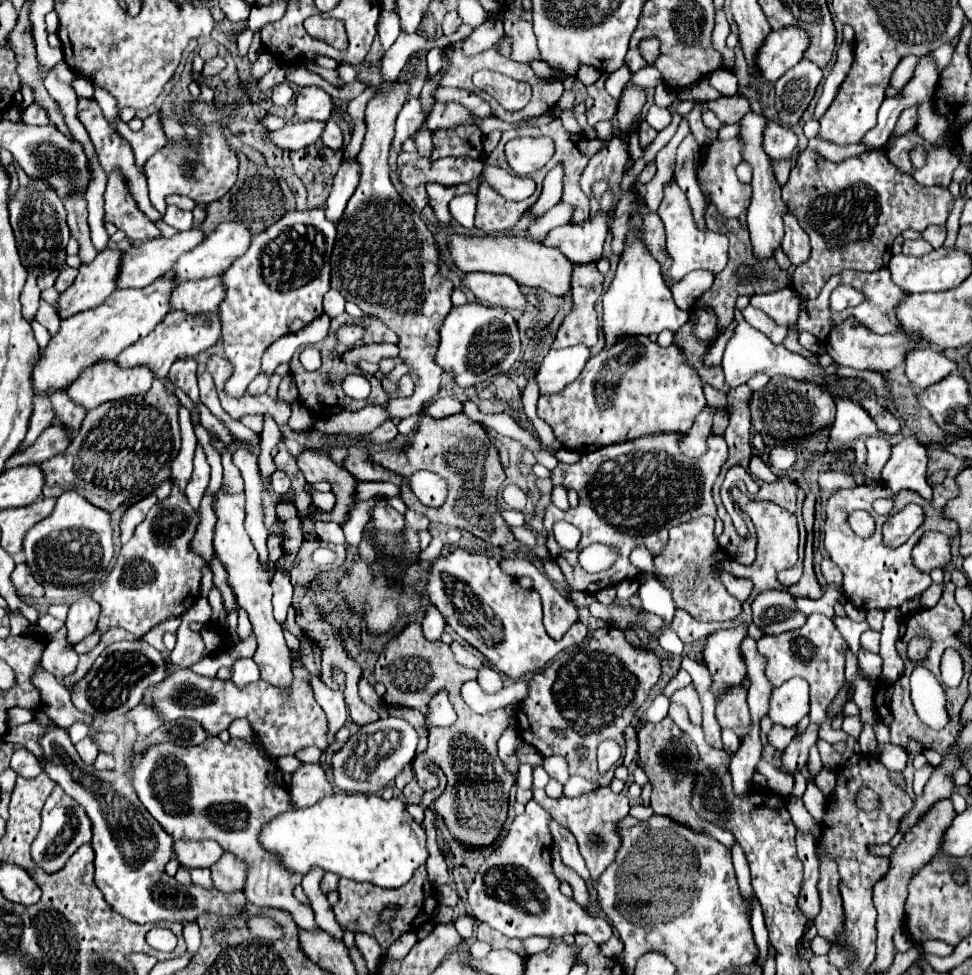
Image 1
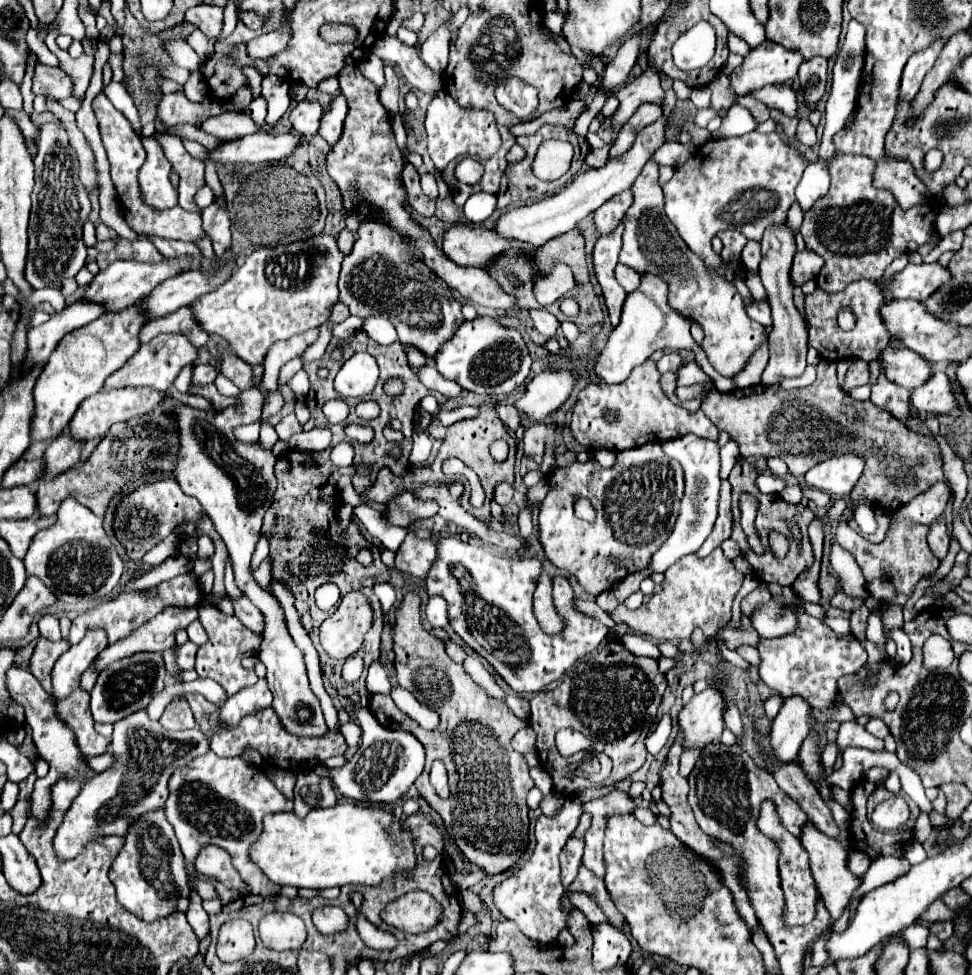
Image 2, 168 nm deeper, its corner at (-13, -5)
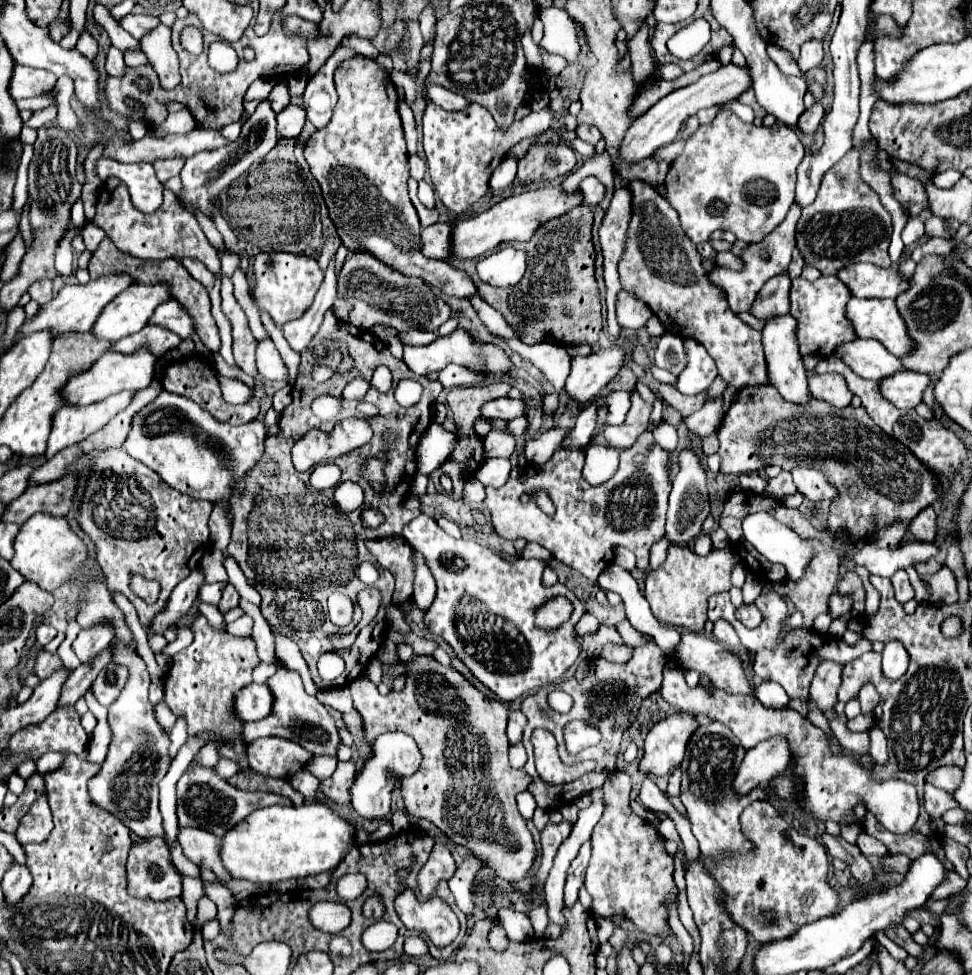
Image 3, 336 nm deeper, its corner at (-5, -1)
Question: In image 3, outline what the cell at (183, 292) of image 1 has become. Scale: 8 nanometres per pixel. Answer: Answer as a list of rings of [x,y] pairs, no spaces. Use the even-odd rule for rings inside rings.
[[[147,325],[145,329],[123,337],[121,341],[117,341],[113,345],[111,351],[119,351],[119,353],[133,353],[135,349],[147,345],[155,355],[161,355],[169,349],[175,349],[183,339],[177,337],[177,333],[169,333],[169,329],[161,329],[157,325]]]

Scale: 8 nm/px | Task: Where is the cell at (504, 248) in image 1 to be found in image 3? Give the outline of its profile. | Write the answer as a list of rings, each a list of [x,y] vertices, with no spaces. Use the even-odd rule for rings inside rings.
[[[435,223],[423,229],[421,241],[423,241],[423,253],[431,259],[445,259],[449,261],[453,257],[453,243],[451,243],[453,225],[451,223]]]

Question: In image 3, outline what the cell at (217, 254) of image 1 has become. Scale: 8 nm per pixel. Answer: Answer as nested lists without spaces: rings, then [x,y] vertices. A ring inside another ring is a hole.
[[[131,285],[103,309],[93,325],[93,333],[97,339],[107,341],[119,341],[137,333],[149,323],[153,309],[169,299],[169,285]]]

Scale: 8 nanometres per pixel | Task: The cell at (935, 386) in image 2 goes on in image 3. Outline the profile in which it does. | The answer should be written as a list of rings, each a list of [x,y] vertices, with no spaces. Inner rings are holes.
[[[899,371],[893,377],[881,381],[883,397],[901,409],[919,405],[927,387],[929,387],[929,375],[913,371]]]

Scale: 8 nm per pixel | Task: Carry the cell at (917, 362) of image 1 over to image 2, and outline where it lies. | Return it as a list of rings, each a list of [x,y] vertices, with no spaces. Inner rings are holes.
[[[885,347],[879,355],[879,363],[881,363],[881,369],[885,371],[885,377],[891,383],[907,389],[923,385],[923,381],[929,379],[929,373],[931,373],[931,367],[927,365],[927,361],[921,361],[917,353],[905,347],[901,349]]]

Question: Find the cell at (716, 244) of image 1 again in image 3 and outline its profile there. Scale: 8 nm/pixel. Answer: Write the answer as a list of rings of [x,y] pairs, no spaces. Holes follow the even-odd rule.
[[[721,111],[709,125],[701,125],[685,143],[683,153],[671,163],[665,179],[665,199],[679,213],[685,235],[695,241],[707,241],[717,229],[747,229],[747,243],[765,239],[787,215],[793,203],[793,189],[797,181],[797,165],[805,157],[805,147],[799,135],[783,125],[757,127],[743,123],[735,113]]]

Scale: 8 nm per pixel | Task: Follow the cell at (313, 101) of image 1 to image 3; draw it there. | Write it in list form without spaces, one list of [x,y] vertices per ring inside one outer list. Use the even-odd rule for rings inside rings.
[[[289,103],[281,113],[277,113],[277,131],[281,137],[299,137],[305,125],[305,109]]]

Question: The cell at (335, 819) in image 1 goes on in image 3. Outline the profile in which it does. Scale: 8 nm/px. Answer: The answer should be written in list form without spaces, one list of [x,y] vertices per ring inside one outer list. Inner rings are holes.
[[[303,803],[299,807],[283,807],[283,805],[273,805],[273,807],[263,807],[253,811],[241,825],[233,827],[225,837],[221,839],[221,861],[225,869],[235,877],[235,879],[247,879],[253,883],[261,885],[273,885],[285,879],[303,879],[309,875],[319,875],[335,869],[347,855],[347,849],[355,845],[357,837],[347,819],[337,815],[329,805],[325,803]]]

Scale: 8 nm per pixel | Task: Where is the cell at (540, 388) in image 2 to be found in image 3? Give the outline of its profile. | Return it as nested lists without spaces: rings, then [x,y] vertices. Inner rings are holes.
[[[501,397],[497,401],[489,401],[487,405],[483,405],[481,415],[487,419],[515,419],[521,415],[527,415],[529,405],[523,399],[511,399],[511,397]]]

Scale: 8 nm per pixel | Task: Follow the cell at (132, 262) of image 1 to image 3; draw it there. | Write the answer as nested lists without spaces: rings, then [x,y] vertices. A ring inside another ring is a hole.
[[[109,273],[105,277],[89,281],[87,285],[81,285],[81,283],[71,285],[69,283],[57,293],[57,297],[53,301],[49,301],[47,305],[41,305],[35,317],[25,319],[25,323],[19,331],[19,339],[37,329],[51,329],[53,337],[59,333],[65,333],[65,331],[89,331],[93,327],[93,321],[97,321],[97,317],[101,315],[101,309],[133,283],[135,283],[133,277],[129,277],[127,273]]]

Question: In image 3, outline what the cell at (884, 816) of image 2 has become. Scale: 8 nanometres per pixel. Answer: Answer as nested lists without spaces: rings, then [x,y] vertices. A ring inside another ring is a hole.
[[[665,665],[665,679],[661,685],[661,695],[669,705],[673,705],[681,711],[689,711],[693,715],[707,715],[711,719],[721,721],[737,735],[737,739],[741,741],[741,745],[745,749],[751,749],[759,741],[769,739],[777,733],[785,735],[789,741],[793,759],[791,759],[787,771],[771,781],[771,787],[775,789],[779,799],[783,799],[783,801],[791,799],[793,783],[791,783],[789,769],[795,765],[795,771],[805,777],[805,787],[803,787],[803,795],[799,801],[799,807],[805,813],[809,813],[821,821],[833,819],[837,823],[839,821],[855,821],[857,823],[857,817],[853,815],[853,807],[859,801],[863,801],[865,809],[869,809],[877,817],[877,821],[891,833],[907,833],[915,825],[917,815],[919,815],[919,797],[917,797],[917,789],[913,785],[899,781],[899,779],[889,779],[883,783],[871,781],[871,769],[861,769],[861,765],[857,761],[859,753],[845,751],[843,757],[833,757],[829,753],[825,733],[819,727],[815,727],[813,723],[809,723],[809,719],[801,717],[797,711],[787,709],[787,707],[767,709],[759,703],[759,699],[755,695],[731,695],[721,689],[713,689],[713,693],[709,695],[701,685],[687,687],[683,669],[677,669],[677,665]]]

